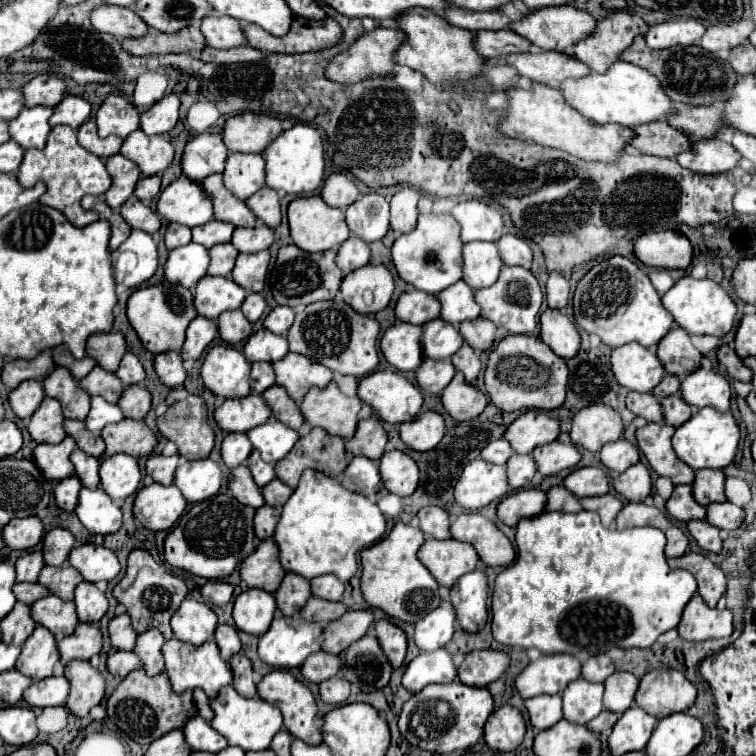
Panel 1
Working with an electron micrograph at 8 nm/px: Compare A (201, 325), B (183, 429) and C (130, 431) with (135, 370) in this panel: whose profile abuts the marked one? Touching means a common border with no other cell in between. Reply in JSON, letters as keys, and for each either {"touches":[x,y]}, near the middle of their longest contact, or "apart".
{"A":"apart","B":"apart","C":"apart"}

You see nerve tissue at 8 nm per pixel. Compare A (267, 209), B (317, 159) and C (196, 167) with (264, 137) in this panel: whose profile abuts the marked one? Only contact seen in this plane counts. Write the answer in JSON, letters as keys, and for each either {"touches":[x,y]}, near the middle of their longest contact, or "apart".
{"A":"apart","B":{"touches":[272,141]},"C":{"touches":[225,143]}}

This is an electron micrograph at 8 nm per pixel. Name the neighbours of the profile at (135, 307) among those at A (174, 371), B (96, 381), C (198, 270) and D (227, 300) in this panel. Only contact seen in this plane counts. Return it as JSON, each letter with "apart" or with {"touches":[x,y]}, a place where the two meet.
{"A":{"touches":[167,351]},"B":"apart","C":{"touches":[179,283]},"D":{"touches":[194,302]}}

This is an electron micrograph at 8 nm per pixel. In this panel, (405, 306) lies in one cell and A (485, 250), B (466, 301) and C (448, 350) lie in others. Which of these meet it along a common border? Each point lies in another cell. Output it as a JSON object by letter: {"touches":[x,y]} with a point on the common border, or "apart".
{"A":"apart","B":{"touches":[440,305]},"C":{"touches":[430,320]}}

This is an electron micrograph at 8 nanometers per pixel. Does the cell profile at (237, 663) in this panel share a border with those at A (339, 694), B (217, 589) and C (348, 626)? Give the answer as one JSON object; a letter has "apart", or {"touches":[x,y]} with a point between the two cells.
{"A":"apart","B":"apart","C":"apart"}

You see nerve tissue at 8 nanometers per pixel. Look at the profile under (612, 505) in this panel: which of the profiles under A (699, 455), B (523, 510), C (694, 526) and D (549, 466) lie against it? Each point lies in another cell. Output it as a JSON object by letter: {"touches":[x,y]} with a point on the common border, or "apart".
{"A":"apart","B":"apart","C":"apart","D":"apart"}

